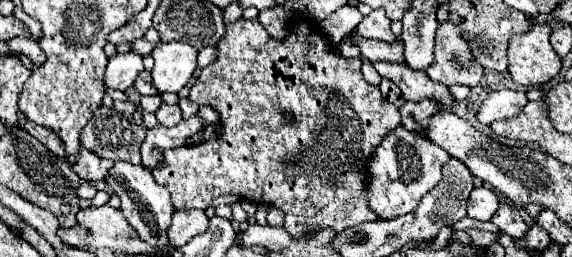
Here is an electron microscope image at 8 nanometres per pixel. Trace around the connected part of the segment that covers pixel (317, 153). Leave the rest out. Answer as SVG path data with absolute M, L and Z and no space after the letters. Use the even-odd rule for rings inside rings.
M239 19L235 23L227 25L227 31L223 35L223 39L217 43L217 59L215 63L211 63L209 67L205 67L199 75L199 79L195 81L195 85L189 91L189 99L195 101L197 105L207 105L211 109L215 109L219 113L221 119L221 133L219 137L215 137L213 141L203 141L199 145L193 147L179 147L173 151L165 153L165 165L153 171L153 177L159 185L167 187L171 193L171 201L175 205L175 209L207 209L211 205L211 201L219 195L239 195L245 200L250 200L256 204L273 205L279 207L285 213L285 229L299 237L323 227L331 227L333 231L341 233L343 229L355 227L359 223L365 221L377 221L381 219L375 211L371 211L369 203L367 203L367 161L373 157L373 151L377 149L377 143L381 143L381 139L393 129L401 125L401 115L399 109L393 107L387 99L383 99L381 91L373 85L369 85L363 75L361 75L361 61L359 59L345 59L343 55L333 53L333 47L329 43L329 39L319 31L319 23L315 23L313 19L297 19L291 23L289 33L285 39L271 39L267 37L267 31L263 29L263 25L253 19ZM289 109L293 113L293 121L285 123L283 121L283 111Z

